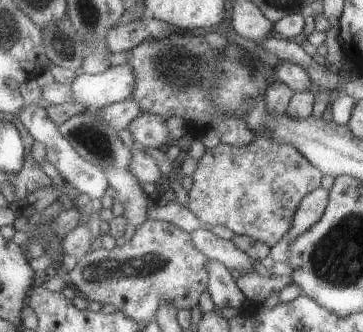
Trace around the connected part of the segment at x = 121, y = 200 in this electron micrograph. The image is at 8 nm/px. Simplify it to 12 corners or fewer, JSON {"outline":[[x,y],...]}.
{"outline":[[102,107],[59,127],[102,169],[109,193],[136,230],[156,199],[132,172],[133,156]]}

